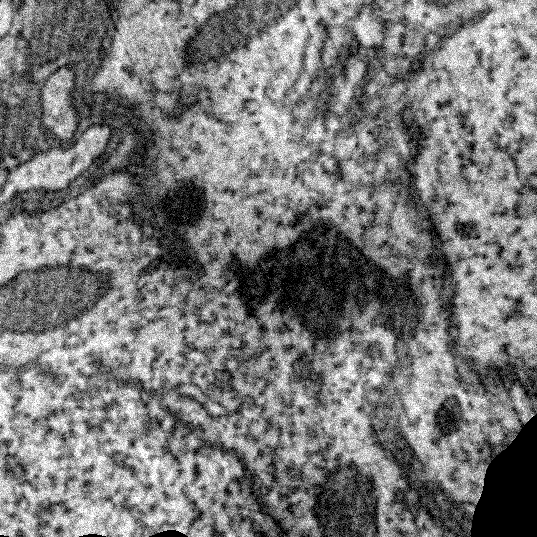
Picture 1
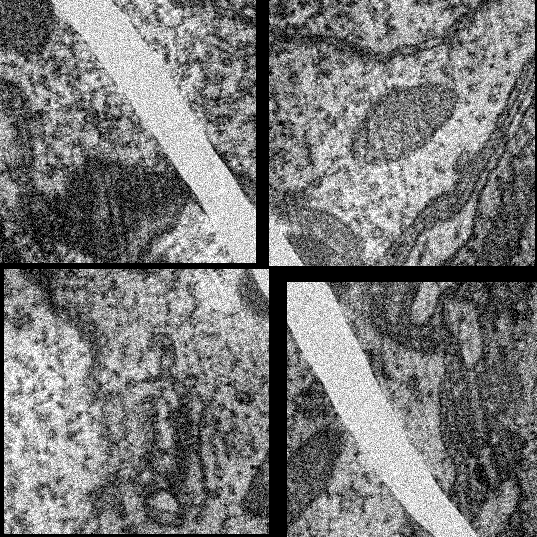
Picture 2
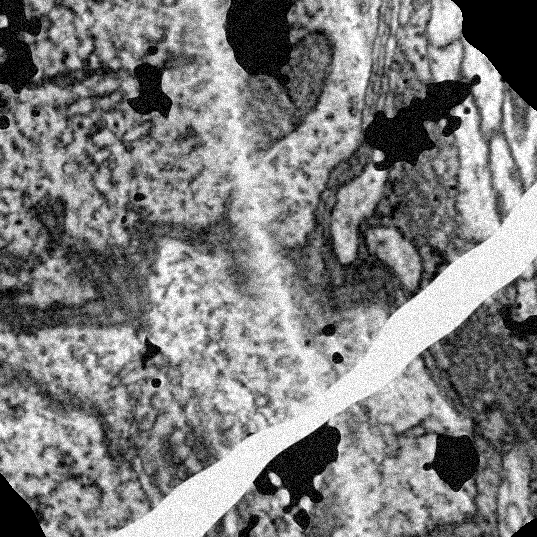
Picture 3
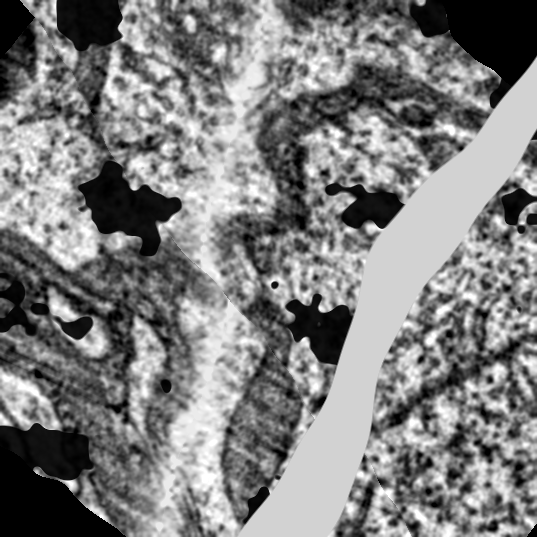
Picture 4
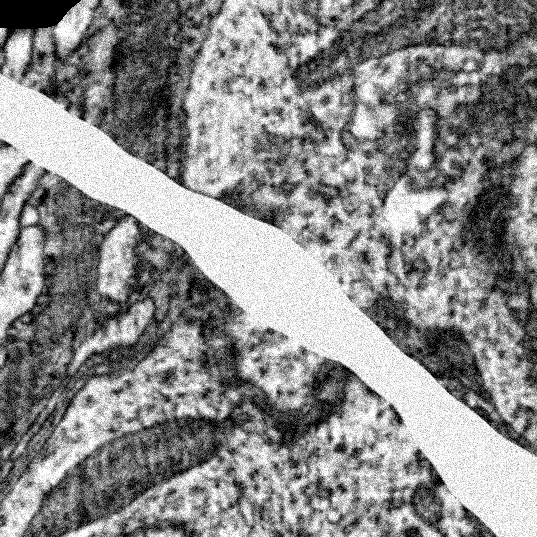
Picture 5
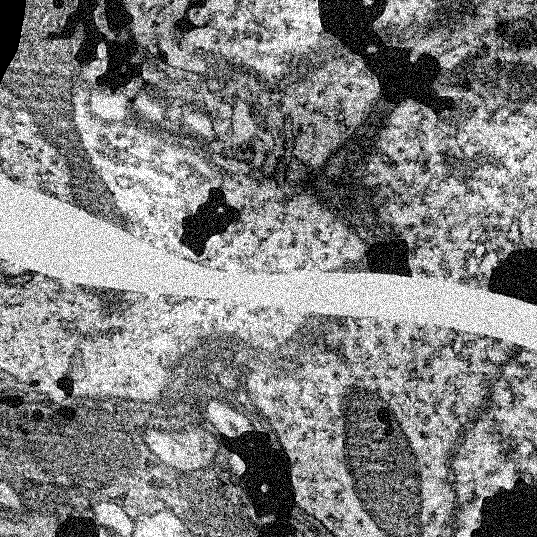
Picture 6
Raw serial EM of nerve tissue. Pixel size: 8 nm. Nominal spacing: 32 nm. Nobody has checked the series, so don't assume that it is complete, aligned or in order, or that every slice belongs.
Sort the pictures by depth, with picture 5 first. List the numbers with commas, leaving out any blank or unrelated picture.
5, 4, 6, 3, 1, 2

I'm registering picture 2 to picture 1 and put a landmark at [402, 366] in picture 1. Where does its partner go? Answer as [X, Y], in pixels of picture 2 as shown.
[16, 167]

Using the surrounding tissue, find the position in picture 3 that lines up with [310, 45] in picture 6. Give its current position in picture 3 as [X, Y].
[43, 418]

